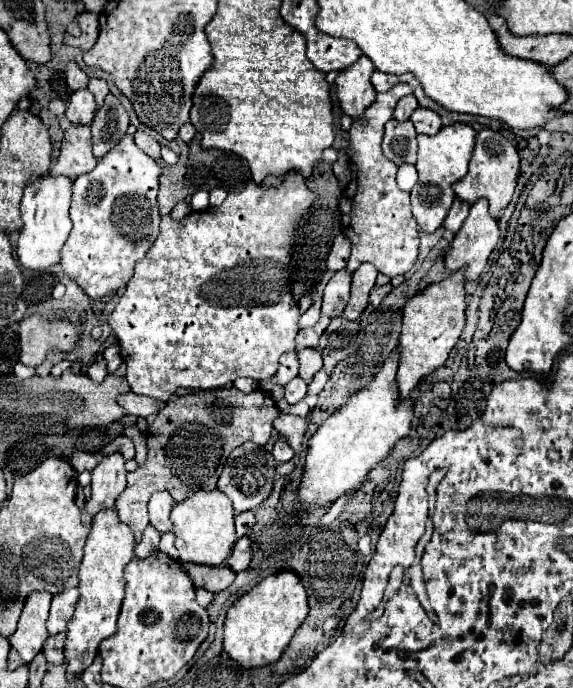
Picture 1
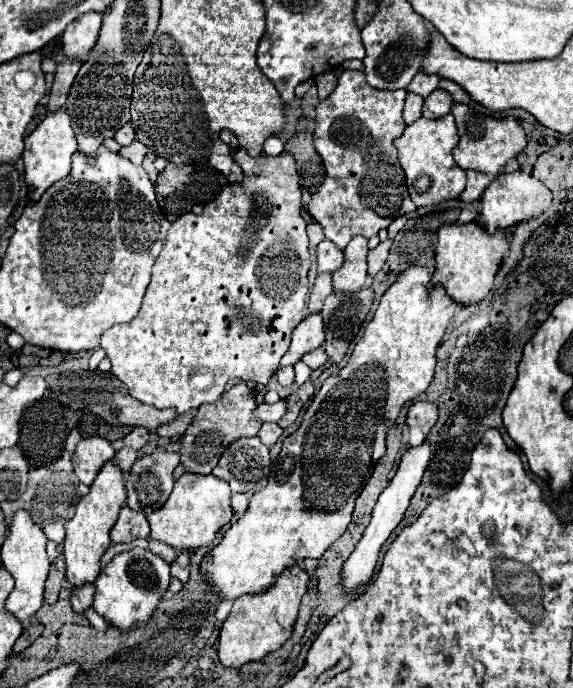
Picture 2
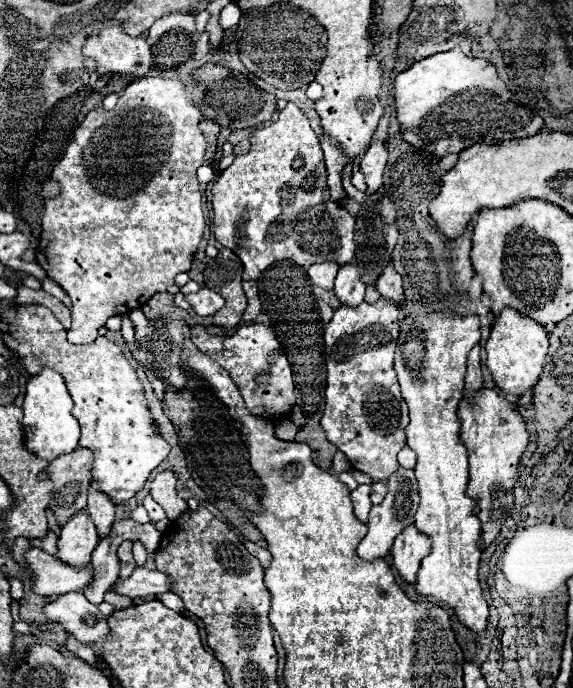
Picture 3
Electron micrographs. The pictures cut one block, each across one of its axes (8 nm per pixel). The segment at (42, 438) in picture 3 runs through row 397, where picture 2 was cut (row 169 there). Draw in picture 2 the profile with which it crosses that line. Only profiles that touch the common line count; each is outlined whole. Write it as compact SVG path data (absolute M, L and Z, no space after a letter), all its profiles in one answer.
M64 108L48 112L48 116L38 124L38 128L26 138L26 148L22 154L26 184L30 188L30 200L38 200L54 182L70 174L70 156L78 150L76 138L70 126L70 116Z

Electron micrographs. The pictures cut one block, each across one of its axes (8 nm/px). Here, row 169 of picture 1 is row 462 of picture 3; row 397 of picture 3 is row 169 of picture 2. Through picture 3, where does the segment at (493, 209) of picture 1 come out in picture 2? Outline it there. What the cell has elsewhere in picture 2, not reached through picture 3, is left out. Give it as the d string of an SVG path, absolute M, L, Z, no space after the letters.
M454 104L452 114L456 118L456 126L460 134L460 142L454 148L454 158L456 158L456 164L464 170L472 168L472 170L496 176L526 146L526 134L518 124L518 120L512 116L492 118L492 116L474 112L468 104Z

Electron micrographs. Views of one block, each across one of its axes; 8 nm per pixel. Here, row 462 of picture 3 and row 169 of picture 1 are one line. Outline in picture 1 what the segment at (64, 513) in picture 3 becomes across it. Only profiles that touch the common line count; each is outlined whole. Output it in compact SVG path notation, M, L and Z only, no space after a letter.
M72 126L64 134L60 156L54 168L50 168L50 174L76 180L80 174L94 170L94 166L96 158L92 154L90 126Z

